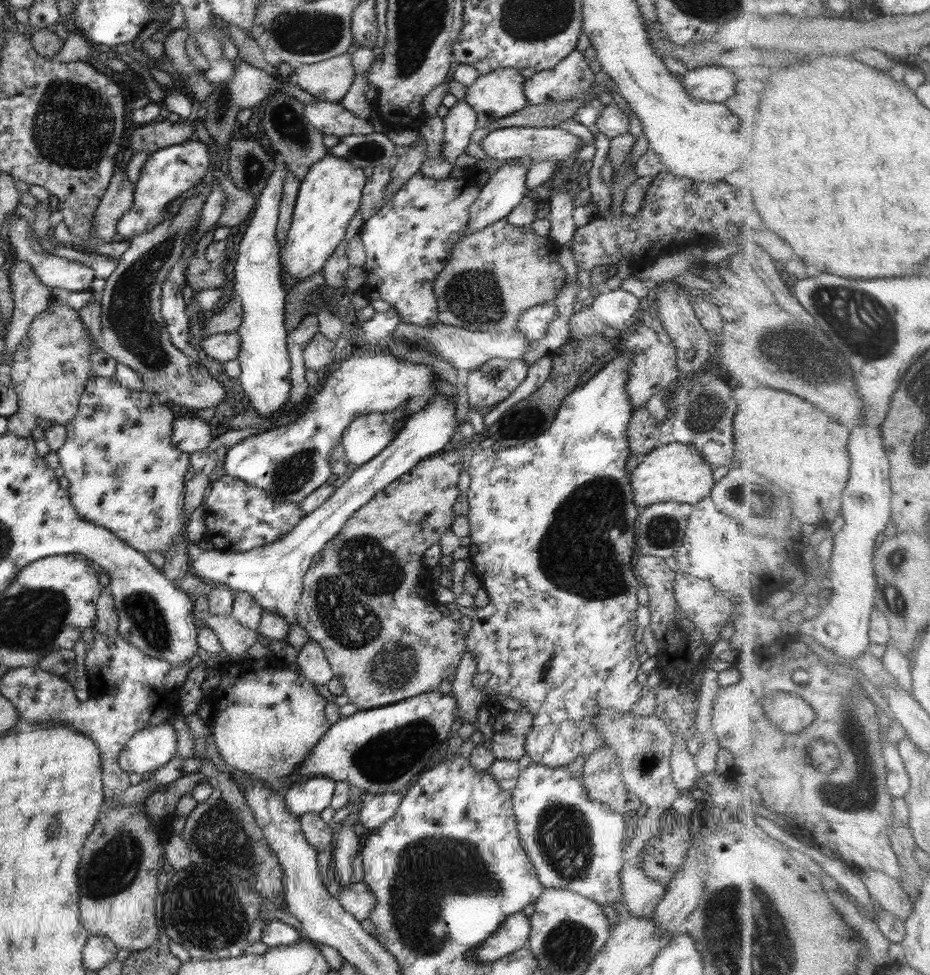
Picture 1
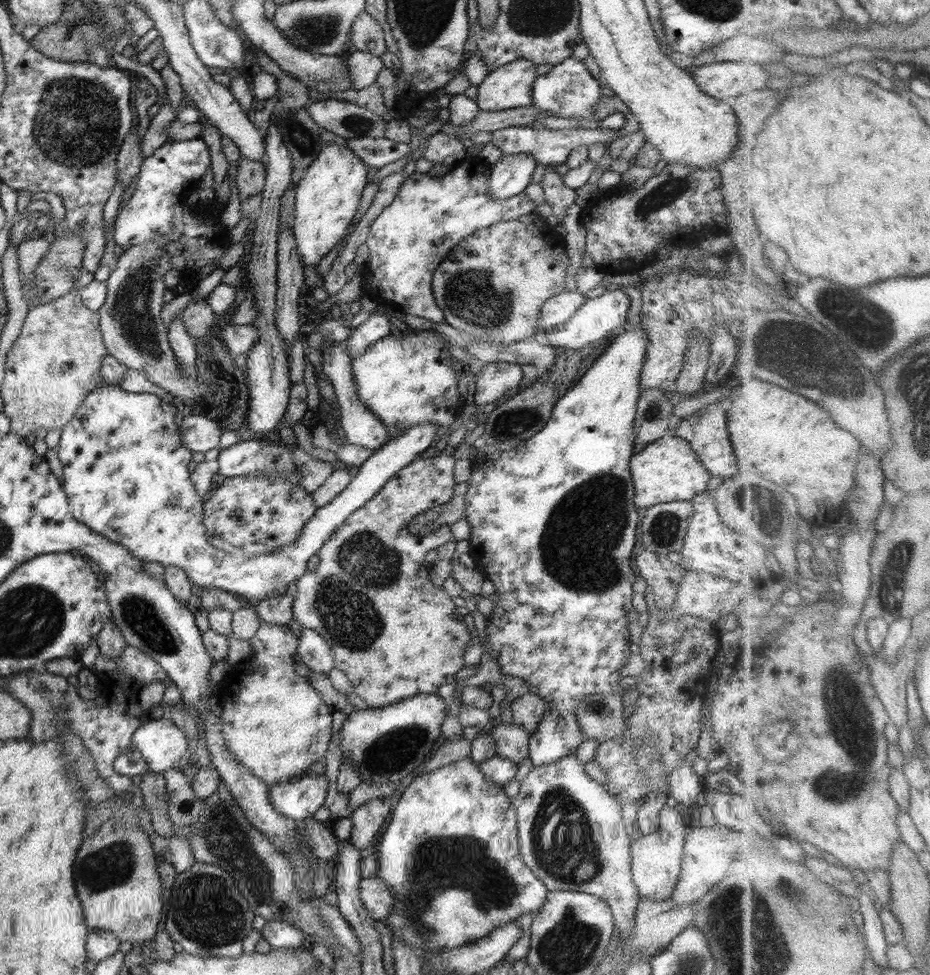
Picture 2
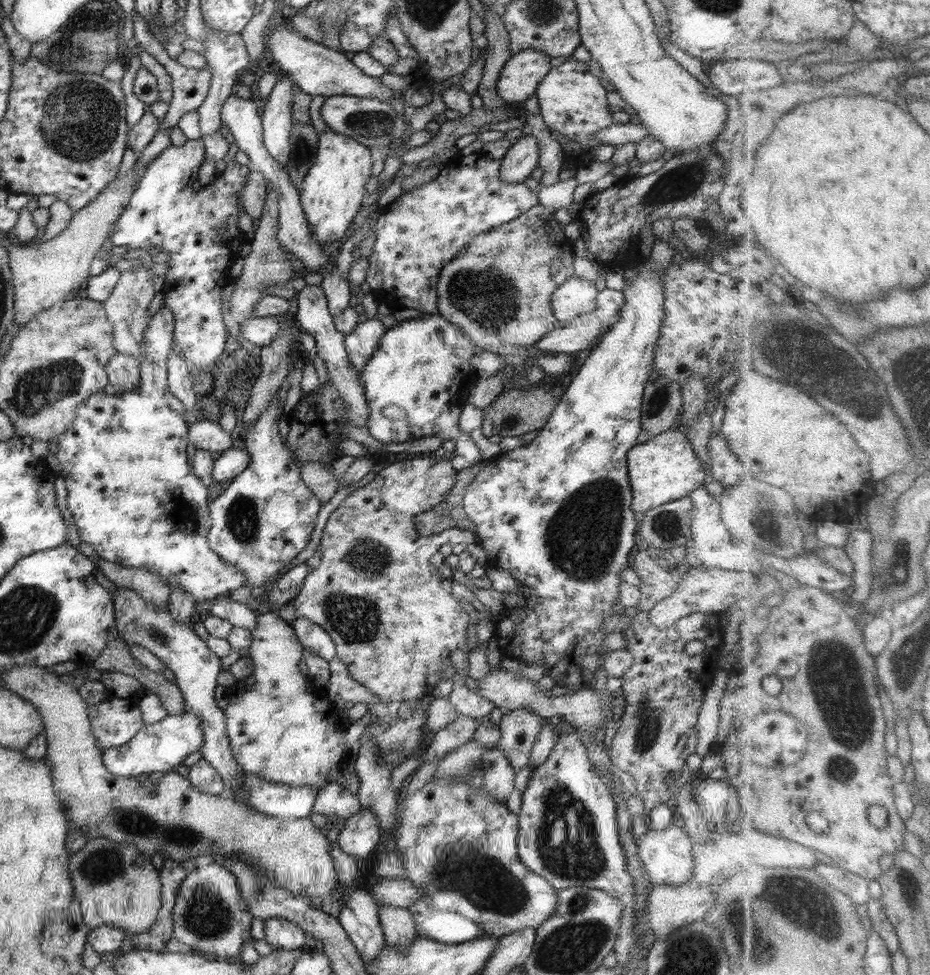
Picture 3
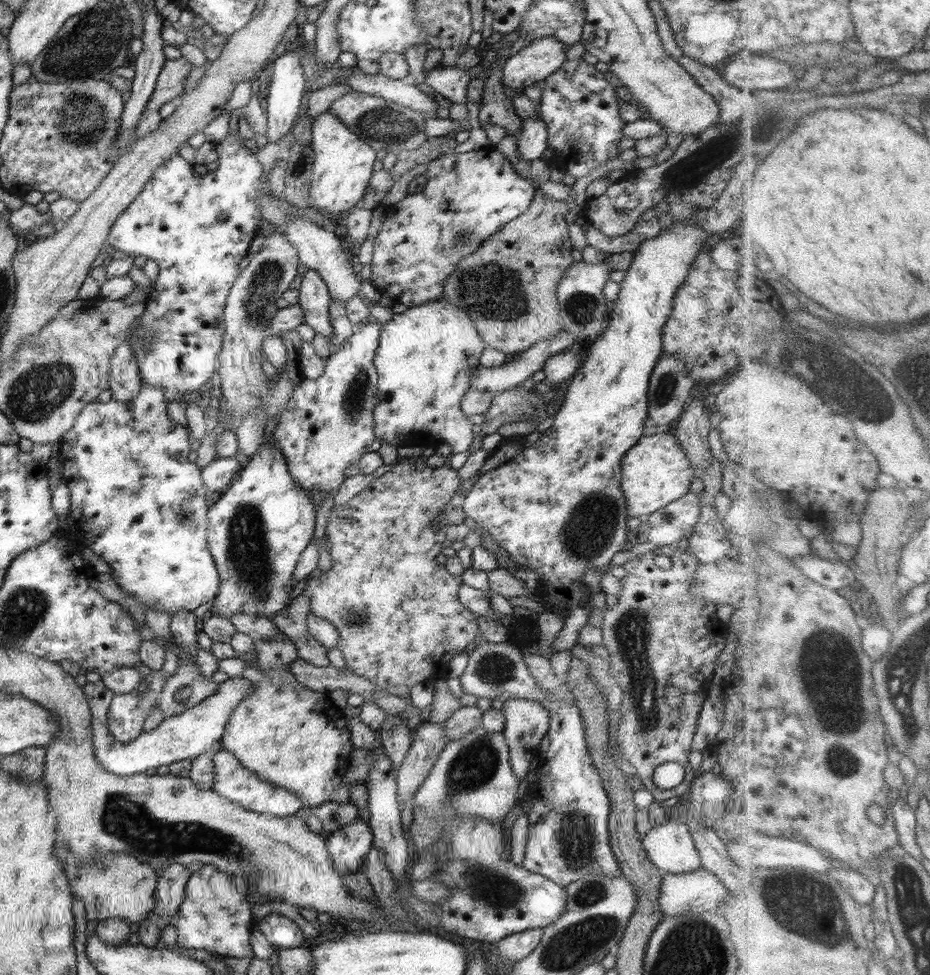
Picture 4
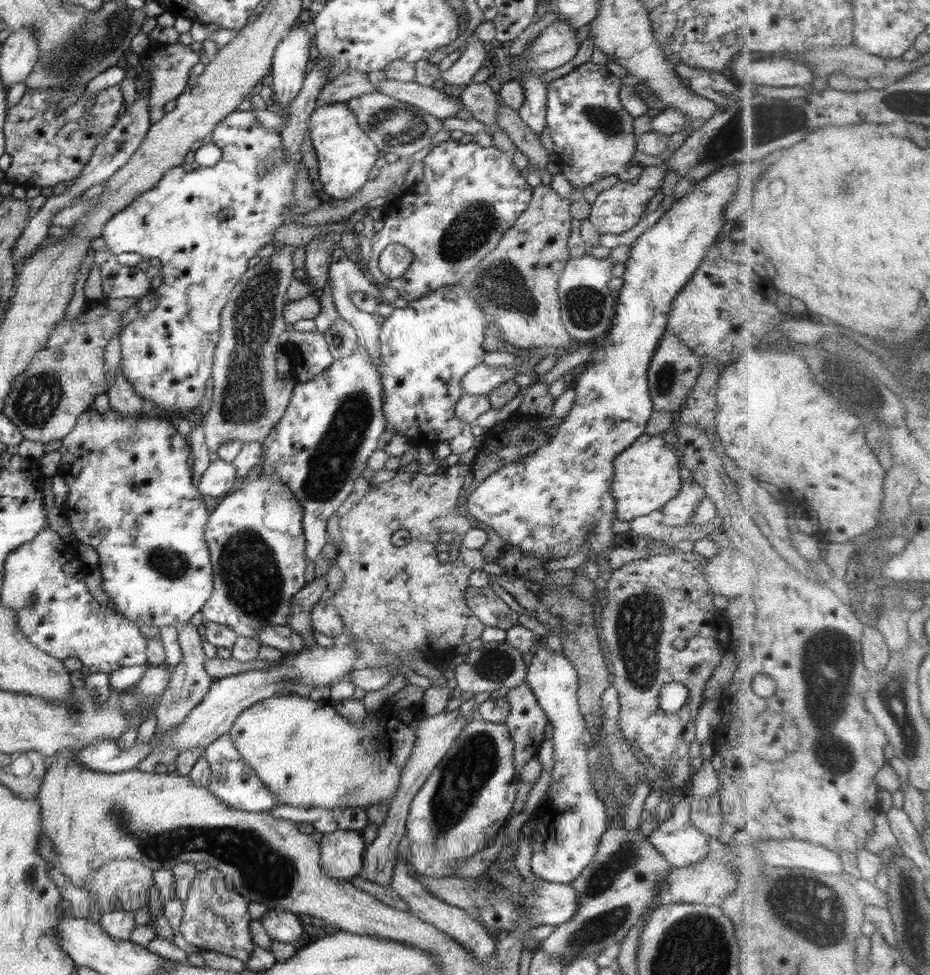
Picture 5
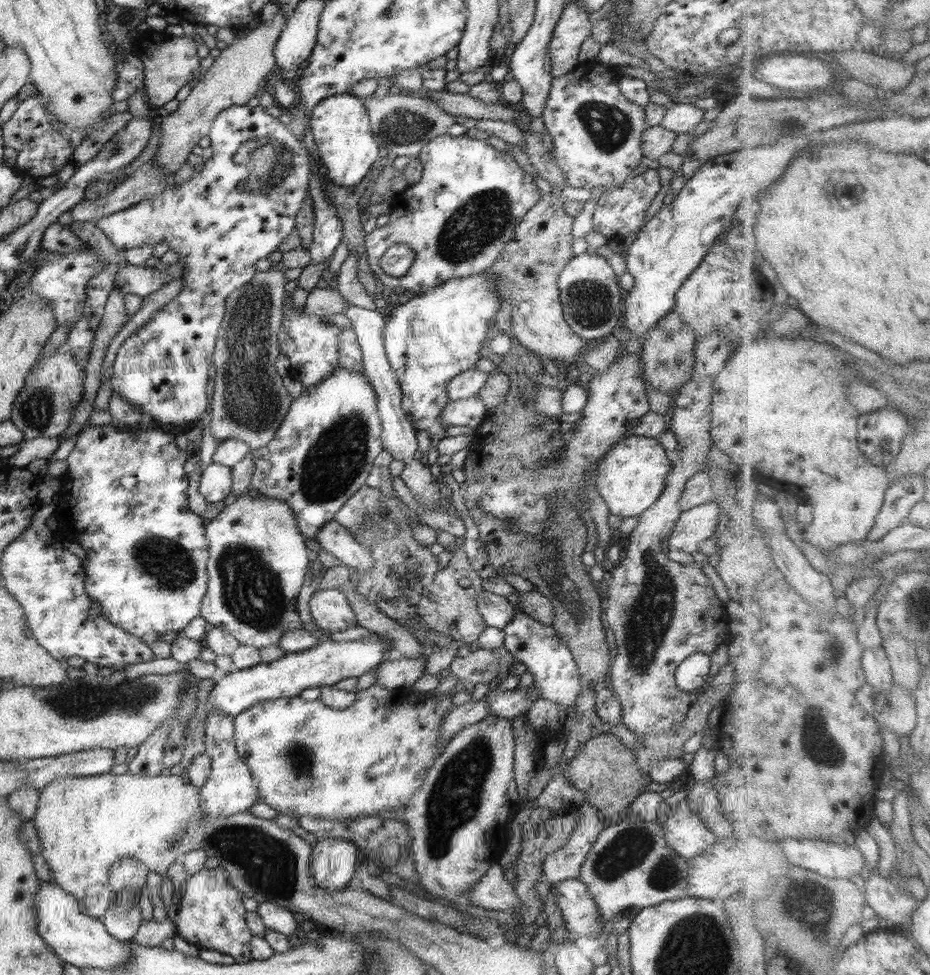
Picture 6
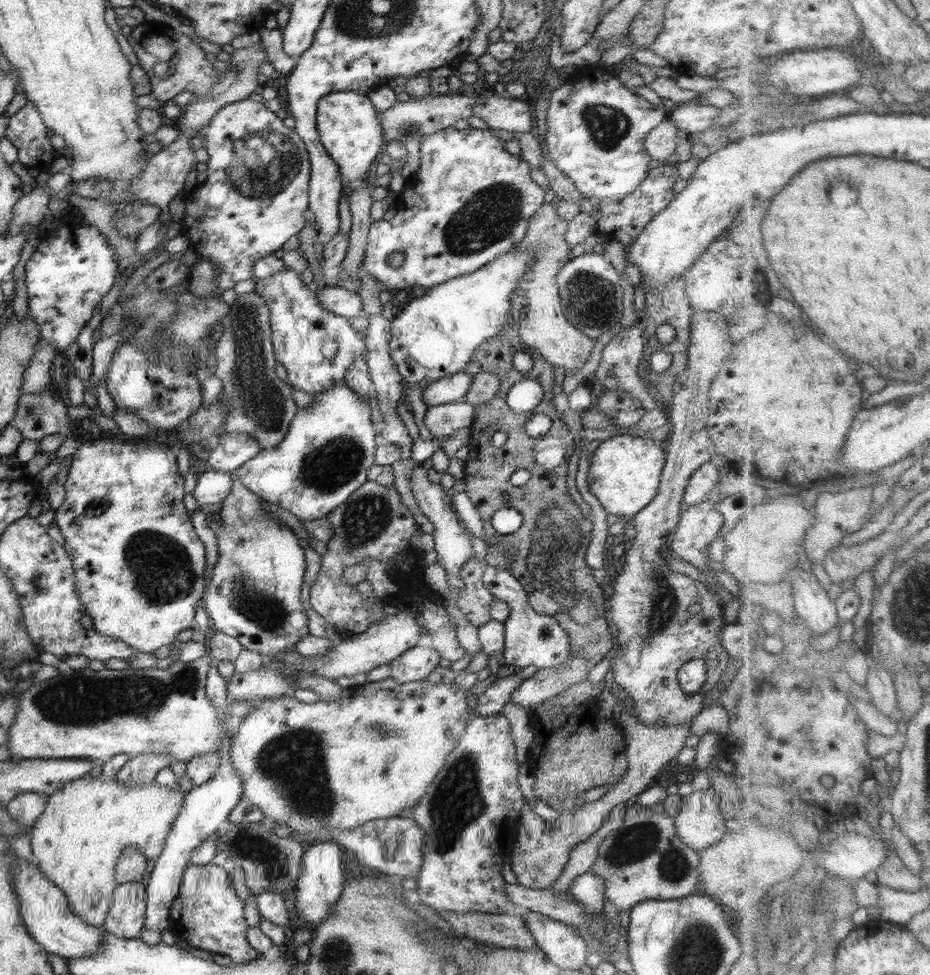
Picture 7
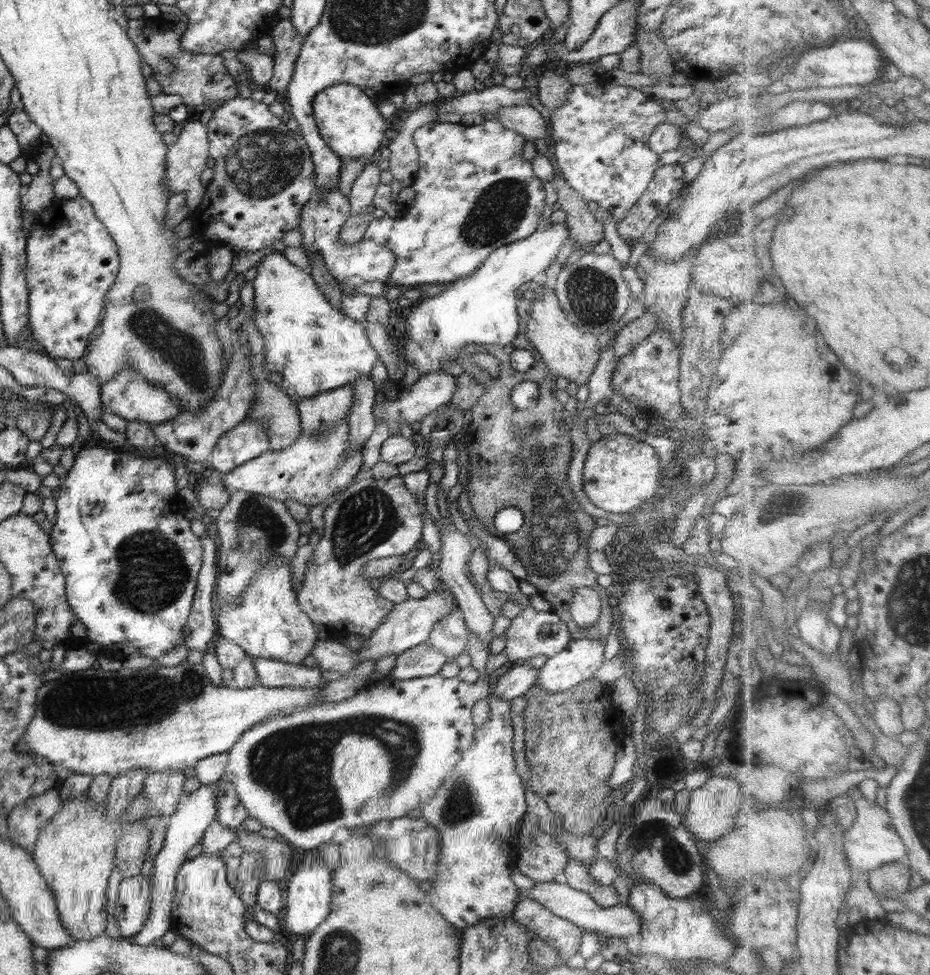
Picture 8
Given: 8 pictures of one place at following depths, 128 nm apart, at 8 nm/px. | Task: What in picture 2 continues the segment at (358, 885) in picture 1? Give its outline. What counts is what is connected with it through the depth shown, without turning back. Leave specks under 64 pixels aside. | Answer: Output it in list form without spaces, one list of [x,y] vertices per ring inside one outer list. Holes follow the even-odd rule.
[[[363,878],[360,881],[360,896],[367,916],[383,921],[392,911],[393,896],[392,890],[380,880],[380,878]]]

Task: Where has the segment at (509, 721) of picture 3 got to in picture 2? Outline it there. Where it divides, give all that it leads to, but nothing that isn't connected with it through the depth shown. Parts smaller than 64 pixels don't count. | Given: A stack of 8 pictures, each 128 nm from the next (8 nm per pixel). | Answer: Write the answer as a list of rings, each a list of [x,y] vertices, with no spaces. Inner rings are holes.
[[[501,723],[490,730],[492,740],[496,744],[496,754],[502,758],[508,758],[520,765],[524,758],[528,757],[528,745],[530,733],[519,724]]]

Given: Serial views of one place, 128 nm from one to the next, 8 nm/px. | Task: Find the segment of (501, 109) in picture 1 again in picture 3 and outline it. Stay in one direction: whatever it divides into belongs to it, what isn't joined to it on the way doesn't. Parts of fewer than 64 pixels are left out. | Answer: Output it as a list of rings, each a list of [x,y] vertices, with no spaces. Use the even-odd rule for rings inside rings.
[[[524,50],[511,56],[496,81],[497,96],[506,106],[516,106],[534,96],[538,83],[550,72],[550,56],[538,50]]]

